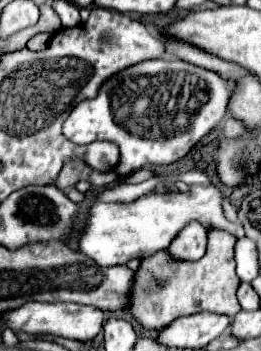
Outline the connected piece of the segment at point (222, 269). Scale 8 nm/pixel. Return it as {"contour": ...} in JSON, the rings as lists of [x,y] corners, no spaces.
{"contour":[[[213,229],[207,235],[207,253],[197,261],[175,259],[165,249],[143,257],[129,289],[127,311],[145,329],[163,329],[181,315],[193,315],[201,311],[235,317],[241,311],[235,297],[239,287],[239,277],[235,275],[235,259],[233,259],[235,243],[237,239],[231,233],[227,241],[227,231]]]}

